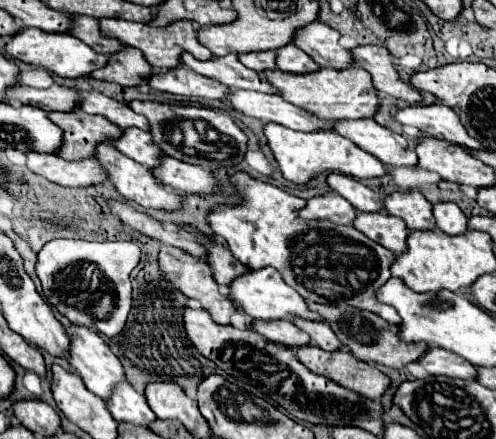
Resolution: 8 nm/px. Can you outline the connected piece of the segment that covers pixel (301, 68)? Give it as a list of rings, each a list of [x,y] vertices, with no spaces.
[[[287,44],[277,50],[277,68],[289,74],[311,74],[319,70],[313,58],[305,54],[301,48],[297,48],[295,44]]]

